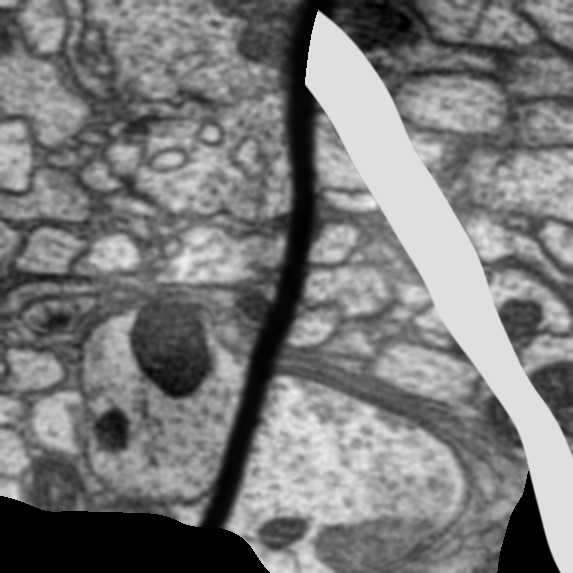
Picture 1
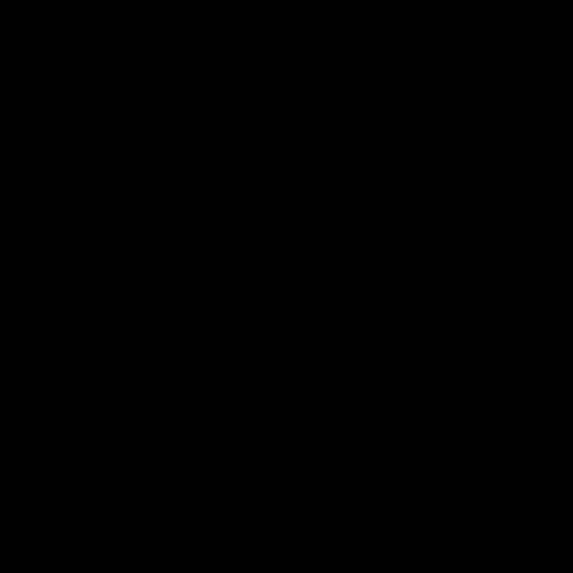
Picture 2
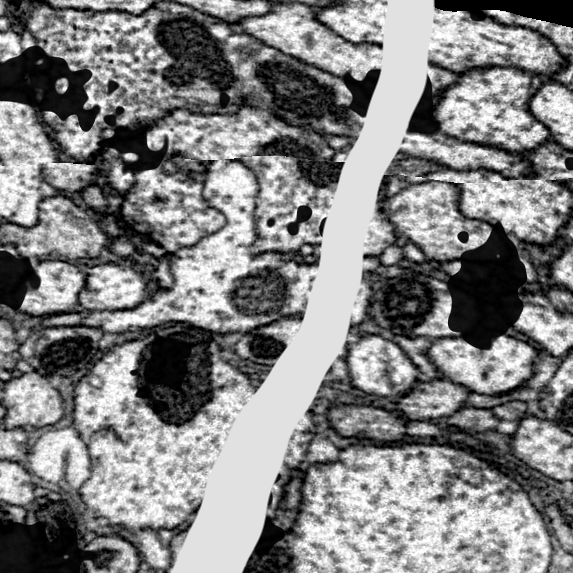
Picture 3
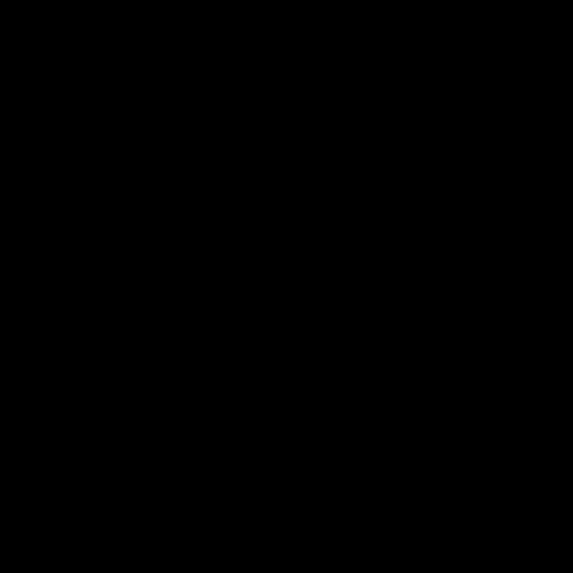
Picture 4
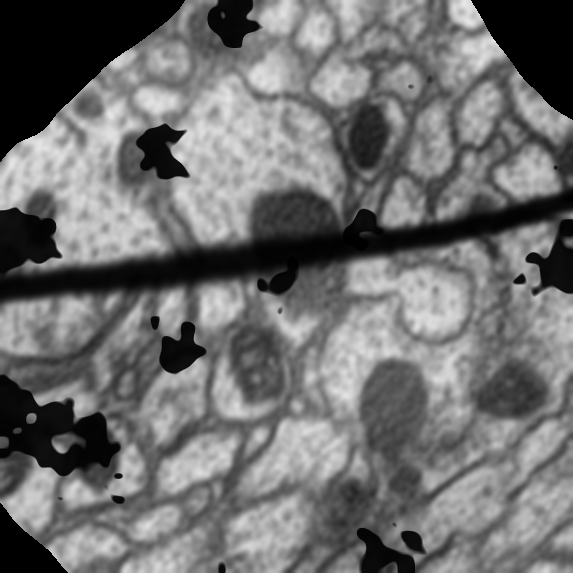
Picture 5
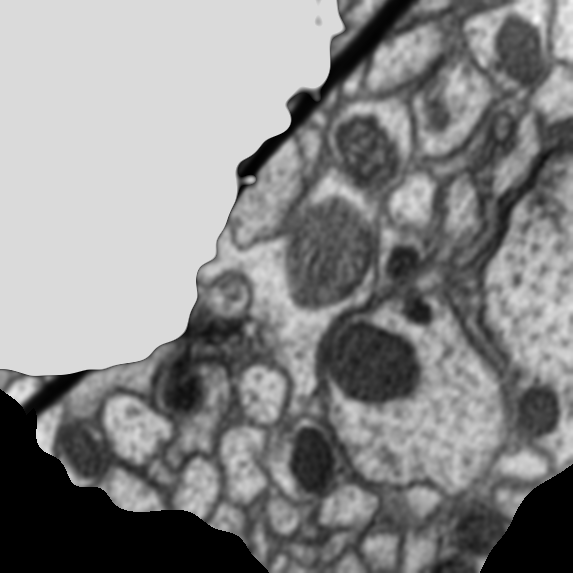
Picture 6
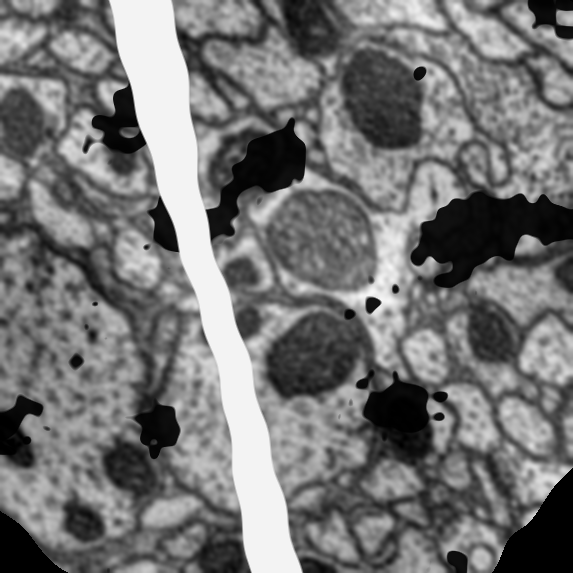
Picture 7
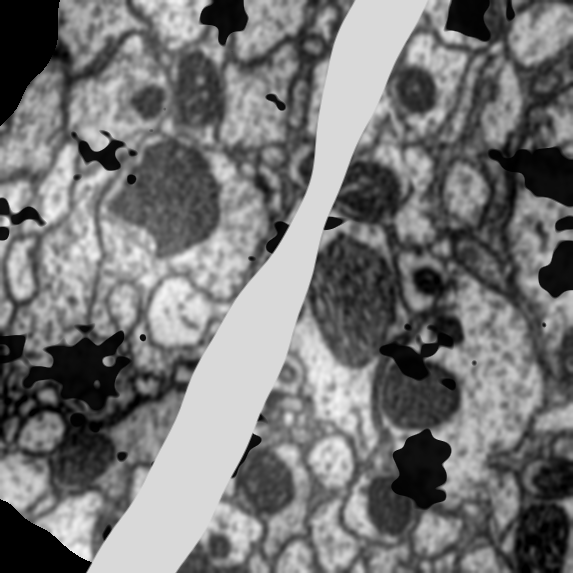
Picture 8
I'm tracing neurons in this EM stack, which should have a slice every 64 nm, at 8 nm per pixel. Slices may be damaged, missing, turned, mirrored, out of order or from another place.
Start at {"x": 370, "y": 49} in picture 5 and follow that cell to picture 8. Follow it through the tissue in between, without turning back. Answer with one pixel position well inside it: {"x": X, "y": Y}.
{"x": 445, "y": 567}

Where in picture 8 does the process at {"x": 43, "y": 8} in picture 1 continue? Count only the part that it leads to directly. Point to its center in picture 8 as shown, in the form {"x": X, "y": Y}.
{"x": 44, "y": 431}

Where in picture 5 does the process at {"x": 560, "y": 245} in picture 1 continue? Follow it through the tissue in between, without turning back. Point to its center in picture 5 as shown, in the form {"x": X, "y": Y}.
{"x": 152, "y": 525}

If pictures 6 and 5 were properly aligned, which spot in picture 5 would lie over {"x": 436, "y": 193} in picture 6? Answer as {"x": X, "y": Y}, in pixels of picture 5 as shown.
{"x": 195, "y": 314}

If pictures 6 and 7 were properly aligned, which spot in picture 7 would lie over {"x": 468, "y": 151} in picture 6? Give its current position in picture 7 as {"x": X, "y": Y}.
{"x": 107, "y": 201}

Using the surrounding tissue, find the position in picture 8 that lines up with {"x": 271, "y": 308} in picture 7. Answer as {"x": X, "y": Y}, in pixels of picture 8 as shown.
{"x": 427, "y": 334}

